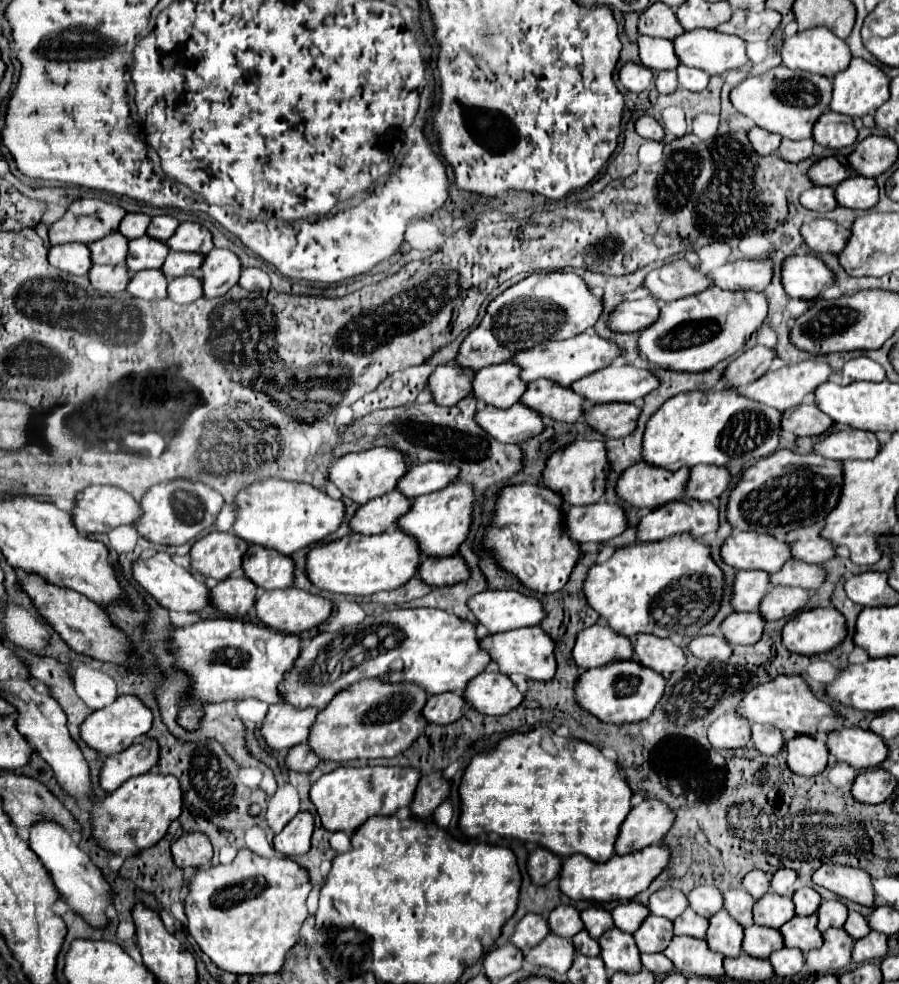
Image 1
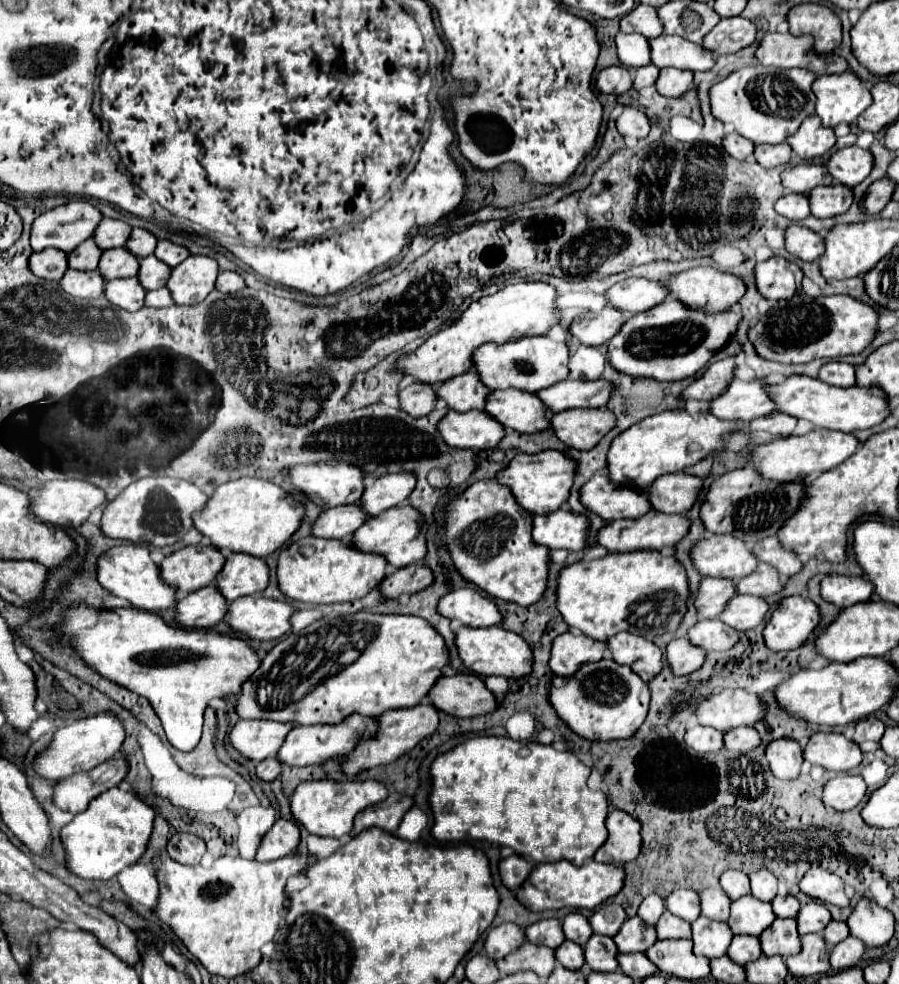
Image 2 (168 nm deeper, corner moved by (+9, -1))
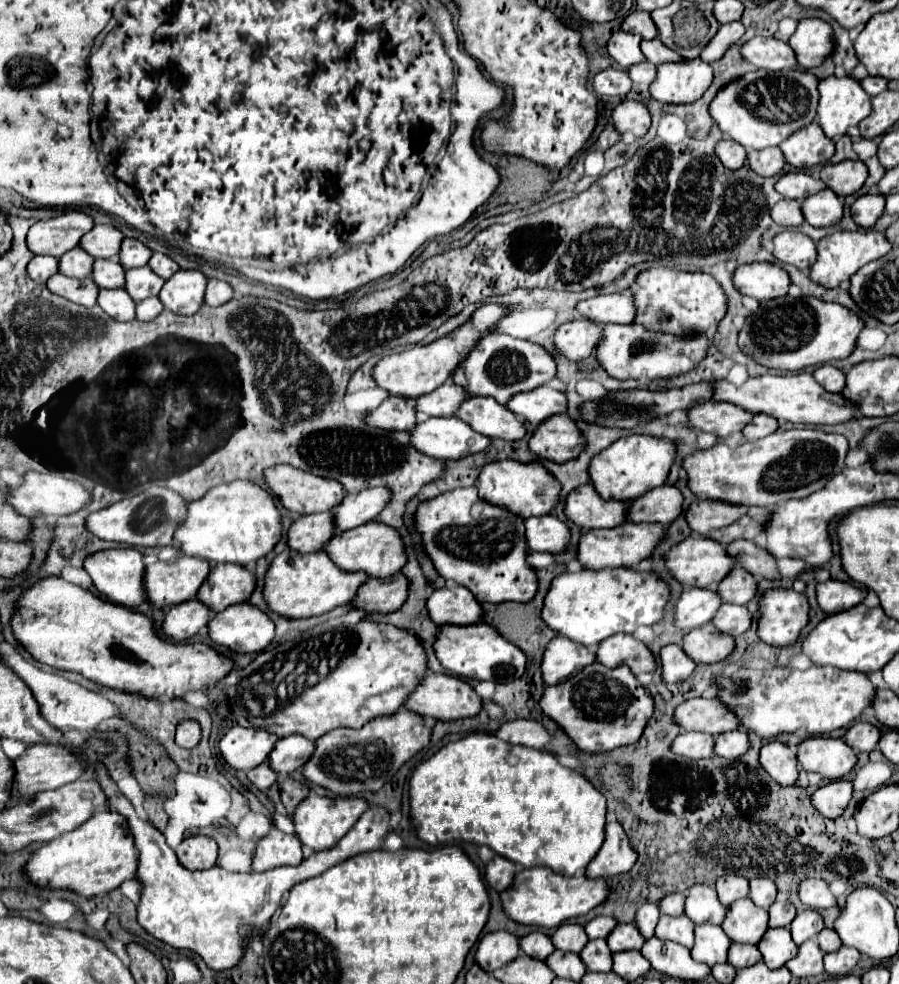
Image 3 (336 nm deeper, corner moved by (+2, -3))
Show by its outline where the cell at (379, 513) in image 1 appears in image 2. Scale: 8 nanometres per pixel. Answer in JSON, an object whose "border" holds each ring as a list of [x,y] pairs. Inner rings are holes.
{"border":[[[357,503],[325,509],[317,517],[317,521],[313,523],[311,535],[313,537],[323,537],[323,539],[347,541],[349,535],[353,533],[353,529],[361,527],[365,517],[367,515],[361,511],[361,507],[357,507]]]}

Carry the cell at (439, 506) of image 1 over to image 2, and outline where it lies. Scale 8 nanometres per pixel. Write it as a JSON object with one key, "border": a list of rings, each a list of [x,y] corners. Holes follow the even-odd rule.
{"border":[[[391,507],[389,511],[383,511],[381,515],[367,519],[351,537],[349,545],[355,551],[361,553],[377,553],[385,557],[387,565],[393,569],[413,565],[425,557],[425,529],[423,519],[417,515],[417,511],[409,511],[409,507]]]}

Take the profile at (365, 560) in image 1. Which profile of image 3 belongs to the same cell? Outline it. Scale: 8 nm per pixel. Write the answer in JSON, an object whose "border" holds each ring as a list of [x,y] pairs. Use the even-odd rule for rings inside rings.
{"border":[[[284,549],[272,561],[266,573],[264,599],[274,613],[280,613],[284,617],[312,617],[354,601],[360,585],[364,585],[368,579],[370,577],[366,573],[344,573],[342,569],[336,569],[324,549],[316,553],[292,553],[292,549]]]}

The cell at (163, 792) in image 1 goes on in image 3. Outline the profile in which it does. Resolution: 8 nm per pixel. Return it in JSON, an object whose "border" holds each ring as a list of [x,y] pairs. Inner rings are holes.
{"border":[[[98,809],[80,827],[36,849],[26,865],[26,875],[38,885],[72,889],[84,897],[110,893],[124,881],[136,877],[136,845],[128,833],[128,821],[110,809]]]}

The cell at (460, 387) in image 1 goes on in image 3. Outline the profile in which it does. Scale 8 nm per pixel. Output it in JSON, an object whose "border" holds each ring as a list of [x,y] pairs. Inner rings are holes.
{"border":[[[390,395],[378,409],[366,415],[366,423],[372,429],[412,431],[412,425],[416,425],[416,407],[406,397]]]}

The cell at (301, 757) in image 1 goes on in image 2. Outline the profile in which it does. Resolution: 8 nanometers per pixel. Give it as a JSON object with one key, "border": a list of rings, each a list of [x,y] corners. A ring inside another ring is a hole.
{"border":[[[267,757],[261,763],[257,763],[255,773],[257,773],[257,779],[261,779],[261,781],[273,781],[279,777],[281,769],[283,769],[283,765],[277,763],[275,757]]]}

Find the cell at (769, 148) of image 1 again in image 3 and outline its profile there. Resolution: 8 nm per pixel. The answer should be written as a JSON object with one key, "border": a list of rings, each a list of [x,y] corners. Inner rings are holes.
{"border":[[[722,139],[716,145],[716,155],[728,169],[740,169],[746,163],[746,149],[732,139]]]}

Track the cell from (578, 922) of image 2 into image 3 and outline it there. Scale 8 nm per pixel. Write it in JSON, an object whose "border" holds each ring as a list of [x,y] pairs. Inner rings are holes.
{"border":[[[564,923],[564,925],[560,925],[554,931],[552,943],[560,951],[576,951],[576,953],[580,953],[580,949],[584,949],[584,945],[588,943],[588,935],[584,933],[582,925],[578,925],[578,923]]]}

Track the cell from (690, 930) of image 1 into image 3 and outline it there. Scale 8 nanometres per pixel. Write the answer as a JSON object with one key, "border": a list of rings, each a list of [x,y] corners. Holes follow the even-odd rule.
{"border":[[[662,915],[658,921],[658,927],[656,927],[656,937],[662,941],[674,941],[674,943],[680,943],[680,945],[692,949],[694,925],[692,925],[692,921],[688,921],[686,915],[682,915],[682,917]]]}

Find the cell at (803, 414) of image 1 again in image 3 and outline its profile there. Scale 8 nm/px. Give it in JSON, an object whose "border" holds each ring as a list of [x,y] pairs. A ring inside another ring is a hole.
{"border":[[[758,413],[758,415],[742,429],[742,433],[744,433],[744,437],[746,437],[748,441],[752,441],[752,439],[762,439],[762,437],[766,437],[766,435],[772,435],[774,431],[778,431],[778,421],[776,421],[774,417],[764,415],[764,413]]]}

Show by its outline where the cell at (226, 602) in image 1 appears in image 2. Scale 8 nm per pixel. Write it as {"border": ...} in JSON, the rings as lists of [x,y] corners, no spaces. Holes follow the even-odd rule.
{"border":[[[217,587],[193,591],[175,605],[175,621],[183,629],[209,629],[225,617],[225,599],[217,595]]]}

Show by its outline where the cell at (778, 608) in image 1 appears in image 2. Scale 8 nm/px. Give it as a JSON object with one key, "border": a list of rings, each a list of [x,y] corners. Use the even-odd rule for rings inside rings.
{"border":[[[735,595],[727,603],[719,619],[737,631],[745,631],[745,629],[757,627],[765,619],[767,611],[769,611],[769,605],[765,599],[753,597],[753,595]]]}

